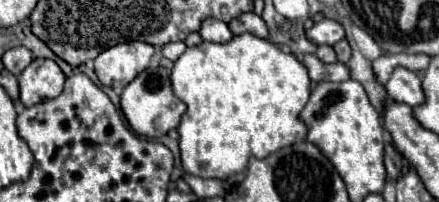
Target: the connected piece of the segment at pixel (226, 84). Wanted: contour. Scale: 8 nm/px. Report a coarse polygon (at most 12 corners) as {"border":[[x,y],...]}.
{"border":[[245,33],[173,65],[183,169],[227,179],[307,135],[311,79]]}

